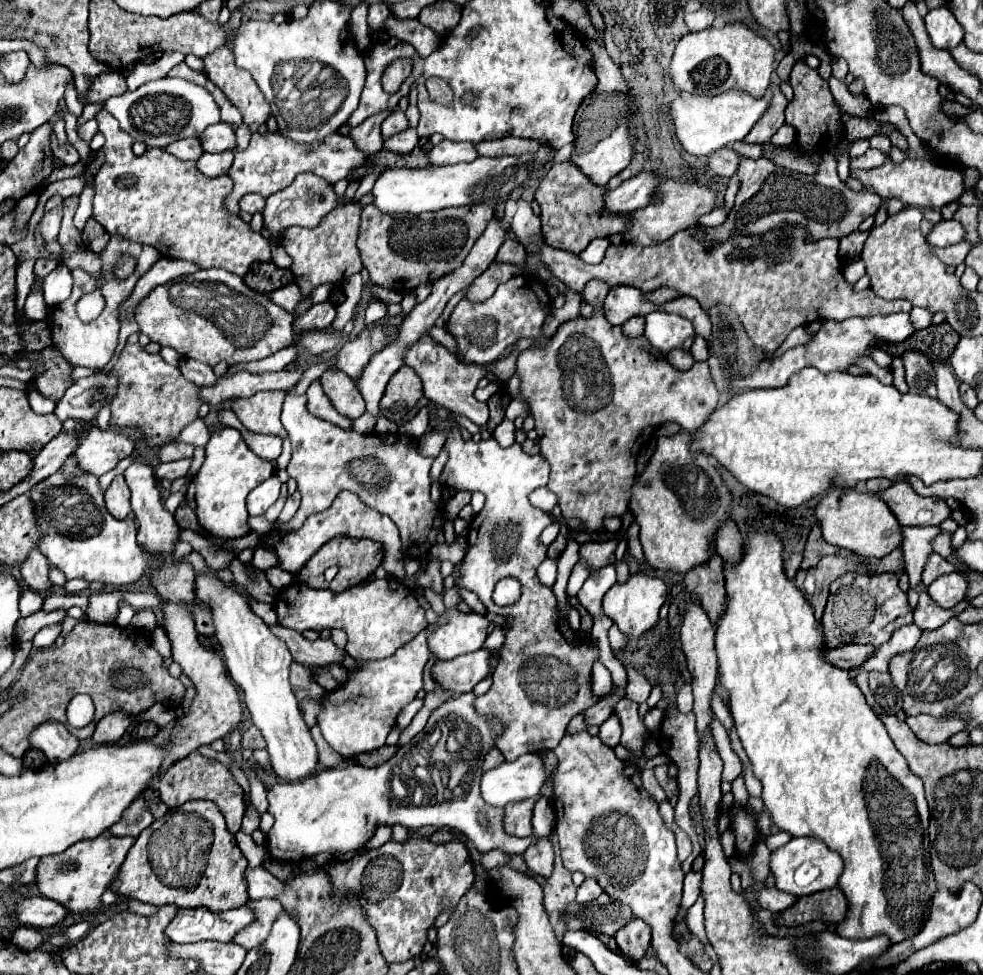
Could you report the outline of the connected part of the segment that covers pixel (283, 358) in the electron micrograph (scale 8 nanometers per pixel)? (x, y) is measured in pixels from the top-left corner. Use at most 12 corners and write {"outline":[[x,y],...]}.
{"outline":[[293,347],[281,349],[265,359],[237,363],[225,375],[239,371],[281,371],[295,361]]}

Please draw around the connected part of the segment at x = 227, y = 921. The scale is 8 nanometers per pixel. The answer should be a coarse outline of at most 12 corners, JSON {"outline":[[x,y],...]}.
{"outline":[[247,905],[221,913],[179,909],[173,943],[225,943],[253,921]]}

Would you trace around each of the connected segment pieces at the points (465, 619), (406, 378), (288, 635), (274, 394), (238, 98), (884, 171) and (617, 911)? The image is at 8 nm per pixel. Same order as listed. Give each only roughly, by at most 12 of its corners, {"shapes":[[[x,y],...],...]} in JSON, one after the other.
{"shapes":[[[453,613],[429,635],[437,659],[477,651],[487,625],[512,624],[513,617]],[[403,365],[379,407],[399,423],[423,397],[419,375]],[[275,625],[297,663],[341,665],[347,651],[333,639],[307,641],[301,633]],[[283,391],[237,399],[233,411],[249,431],[285,437]],[[219,47],[203,73],[241,111],[243,123],[265,123],[271,107],[249,71]],[[887,161],[851,177],[883,199],[941,209],[965,191],[961,171]],[[607,893],[587,905],[571,903],[567,929],[613,937],[633,917]]]}

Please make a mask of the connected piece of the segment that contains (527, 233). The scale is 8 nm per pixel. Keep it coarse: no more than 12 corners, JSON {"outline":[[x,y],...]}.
{"outline":[[527,201],[519,209],[511,229],[519,241],[541,233],[541,221]]}

